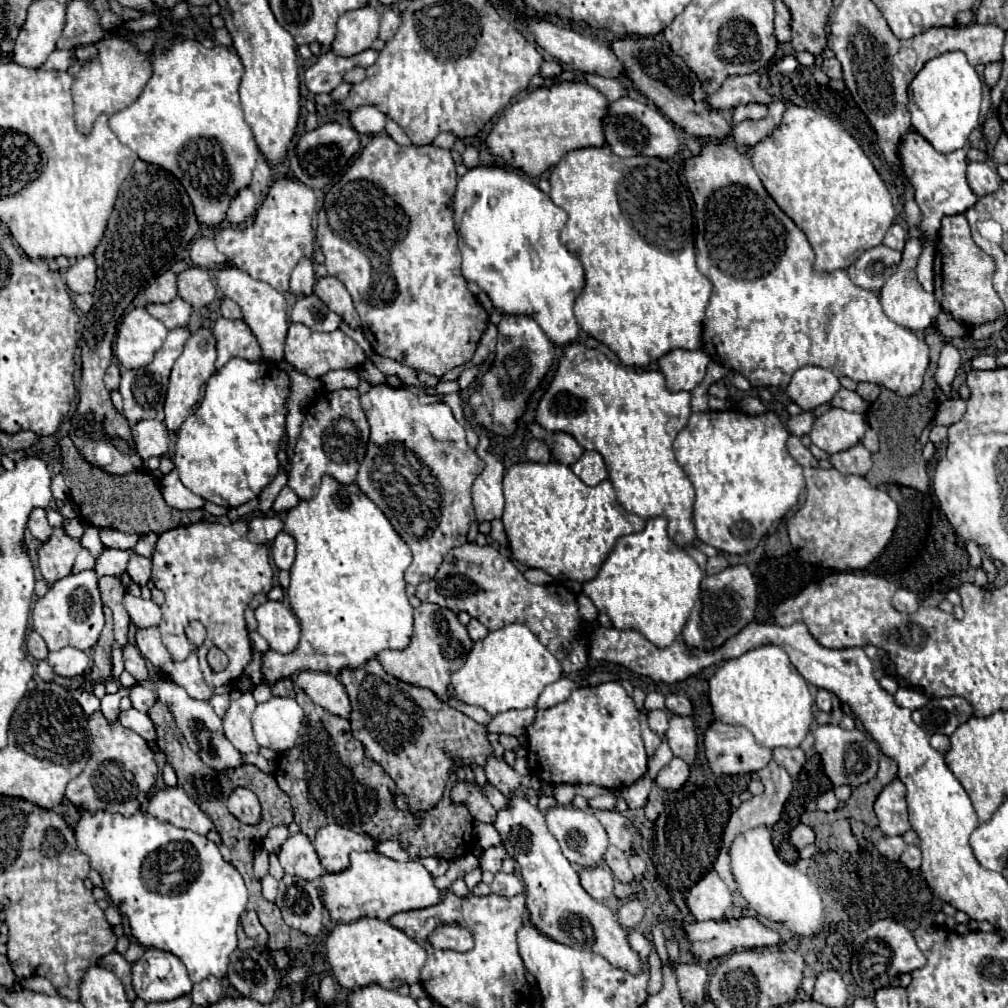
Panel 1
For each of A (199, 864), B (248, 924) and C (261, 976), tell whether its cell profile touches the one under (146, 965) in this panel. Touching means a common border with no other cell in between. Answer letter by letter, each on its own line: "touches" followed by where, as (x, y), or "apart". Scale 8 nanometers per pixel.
A: touches (177, 957)
B: apart
C: apart

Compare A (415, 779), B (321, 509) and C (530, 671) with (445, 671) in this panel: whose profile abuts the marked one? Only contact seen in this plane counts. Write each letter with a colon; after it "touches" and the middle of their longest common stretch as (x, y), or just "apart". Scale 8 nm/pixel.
A: touches (409, 683)
B: touches (410, 639)
C: touches (460, 667)

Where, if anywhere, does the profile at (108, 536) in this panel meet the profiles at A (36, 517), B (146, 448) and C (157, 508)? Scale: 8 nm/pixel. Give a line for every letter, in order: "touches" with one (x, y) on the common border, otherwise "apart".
A: apart
B: apart
C: touches (119, 530)

